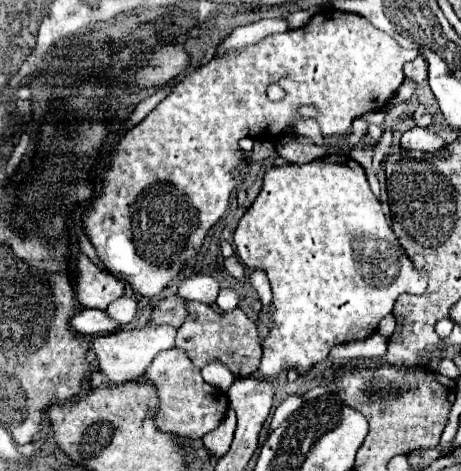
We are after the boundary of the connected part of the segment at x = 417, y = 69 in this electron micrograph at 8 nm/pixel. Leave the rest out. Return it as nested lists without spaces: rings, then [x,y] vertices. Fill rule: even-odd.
[[[418,56],[416,60],[404,64],[404,74],[406,74],[406,78],[412,78],[418,84],[422,84],[426,80],[426,76],[428,76],[428,64],[426,64],[424,56]]]

